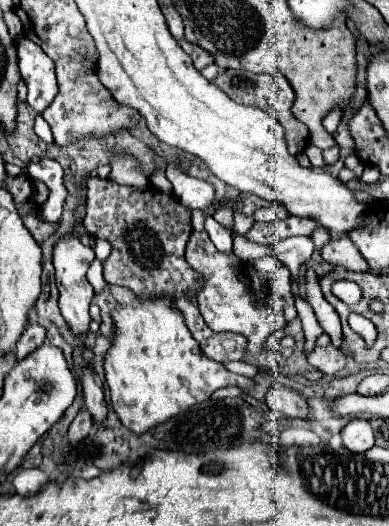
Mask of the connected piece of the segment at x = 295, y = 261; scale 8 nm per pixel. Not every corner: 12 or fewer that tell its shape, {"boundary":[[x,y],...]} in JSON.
{"boundary":[[293,236],[273,246],[277,260],[289,266],[293,284],[299,266],[311,258],[313,242]]}

